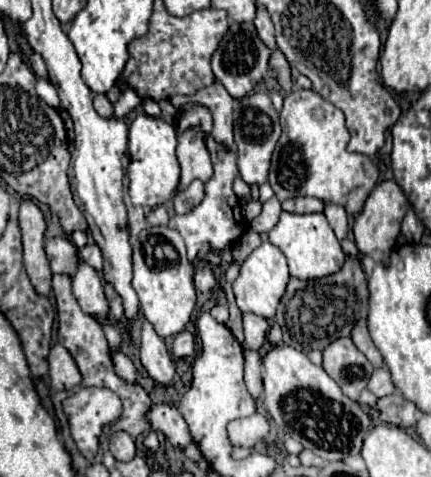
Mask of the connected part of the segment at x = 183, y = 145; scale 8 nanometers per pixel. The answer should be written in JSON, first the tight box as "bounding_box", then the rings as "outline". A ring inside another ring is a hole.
{"bounding_box":[177,130,213,190],"outline":[[[187,130],[179,136],[177,144],[177,158],[181,164],[181,178],[179,178],[179,190],[185,190],[195,178],[201,182],[207,182],[213,176],[213,166],[209,152],[205,148],[205,140],[201,132]]]}

